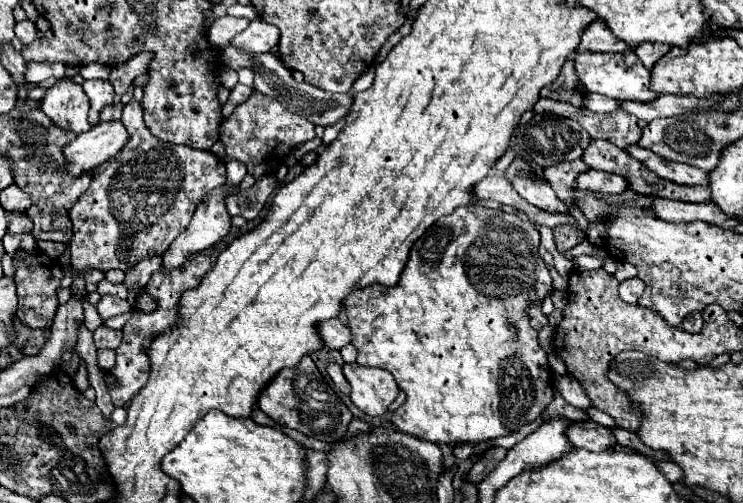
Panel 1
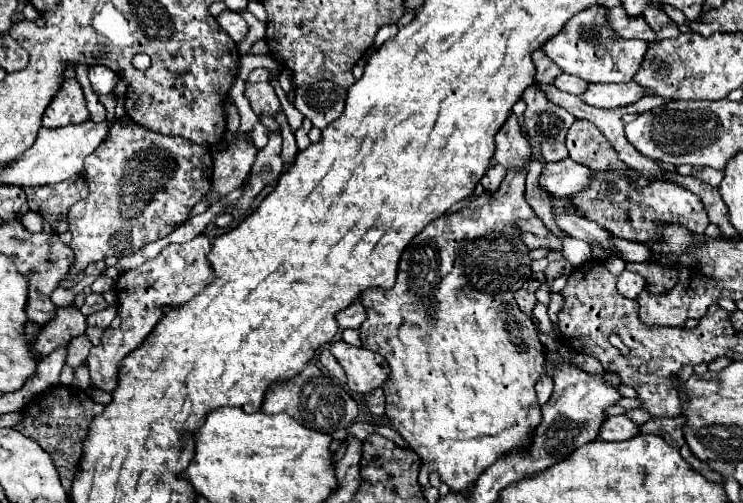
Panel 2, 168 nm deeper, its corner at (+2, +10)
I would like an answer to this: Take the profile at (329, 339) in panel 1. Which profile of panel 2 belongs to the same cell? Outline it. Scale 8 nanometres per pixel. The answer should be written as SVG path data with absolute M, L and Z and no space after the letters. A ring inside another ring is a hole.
M353 302L353 306L341 310L337 314L337 322L339 322L339 328L345 330L345 328L359 328L363 322L365 322L367 314L365 314L365 306L361 306L361 302Z

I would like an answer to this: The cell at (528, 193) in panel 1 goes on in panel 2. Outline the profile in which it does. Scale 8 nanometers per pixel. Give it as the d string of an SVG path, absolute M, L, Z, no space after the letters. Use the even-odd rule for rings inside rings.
M511 112L505 126L495 134L495 154L493 158L505 168L521 168L531 162L531 146L523 136L517 116Z

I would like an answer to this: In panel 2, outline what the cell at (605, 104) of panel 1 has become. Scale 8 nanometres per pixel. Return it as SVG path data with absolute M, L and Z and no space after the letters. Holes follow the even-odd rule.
M559 74L555 80L553 80L553 86L563 90L563 92L569 92L569 94L583 94L585 88L587 88L587 82L577 78L577 76L569 76L569 74Z

